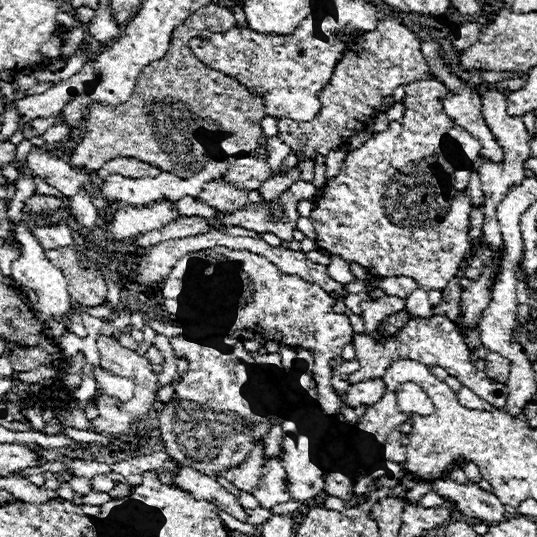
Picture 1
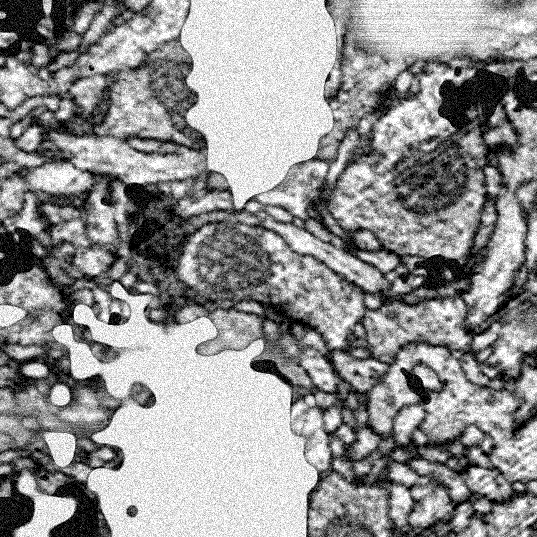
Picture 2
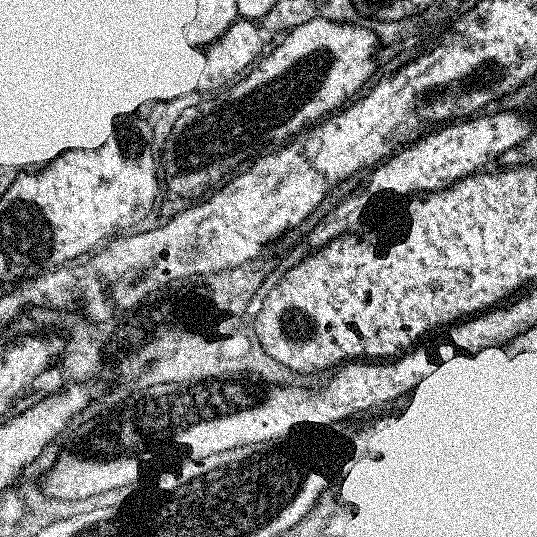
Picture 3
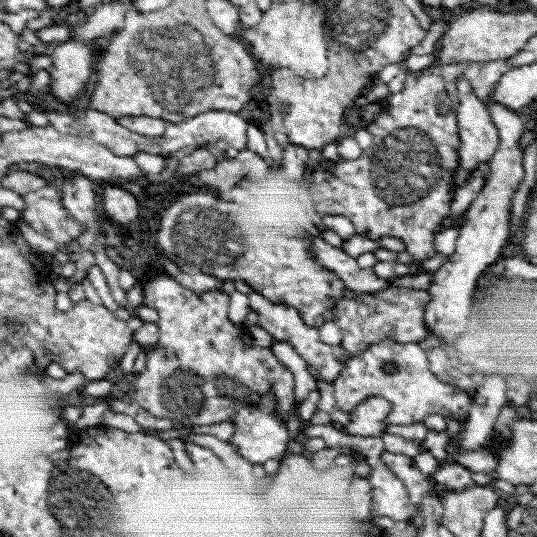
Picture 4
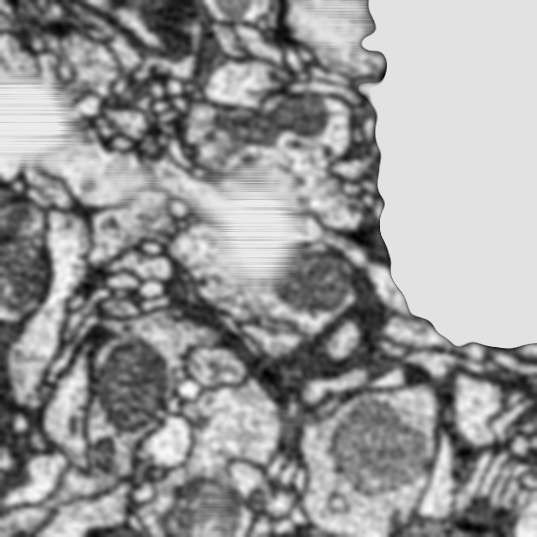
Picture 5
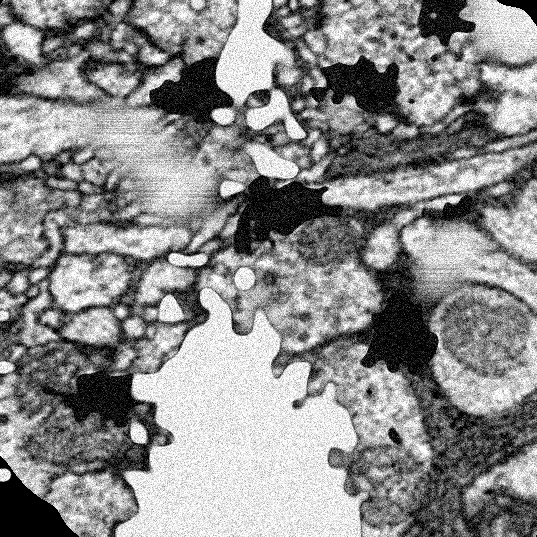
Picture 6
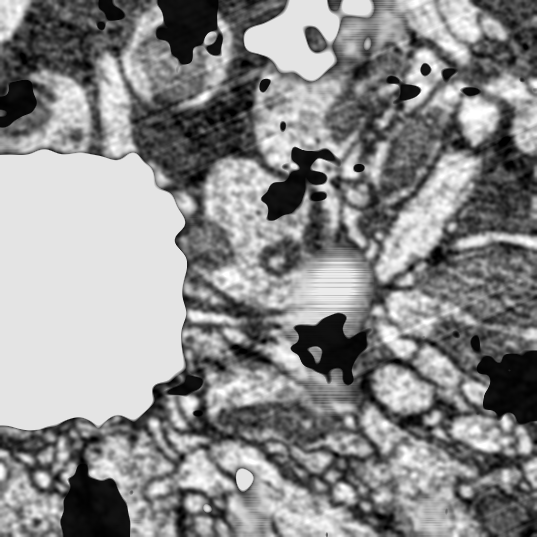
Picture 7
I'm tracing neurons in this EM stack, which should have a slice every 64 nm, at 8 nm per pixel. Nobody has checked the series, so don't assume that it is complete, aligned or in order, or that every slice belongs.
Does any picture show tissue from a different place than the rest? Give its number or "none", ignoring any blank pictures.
3

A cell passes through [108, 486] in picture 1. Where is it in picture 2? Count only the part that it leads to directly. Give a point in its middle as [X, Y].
[105, 455]

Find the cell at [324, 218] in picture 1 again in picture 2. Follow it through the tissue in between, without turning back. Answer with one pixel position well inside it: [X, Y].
[420, 187]

